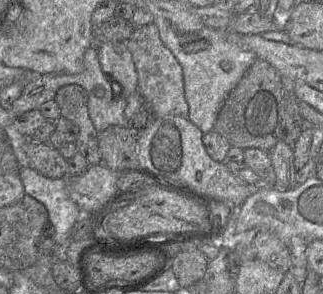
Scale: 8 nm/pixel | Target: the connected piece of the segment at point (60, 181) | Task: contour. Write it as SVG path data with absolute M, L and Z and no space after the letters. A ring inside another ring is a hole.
M31 167L20 168L20 177L26 194L46 207L57 245L69 243L70 230L82 211L68 192L66 178L48 178Z

